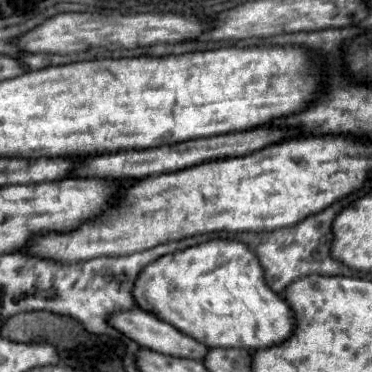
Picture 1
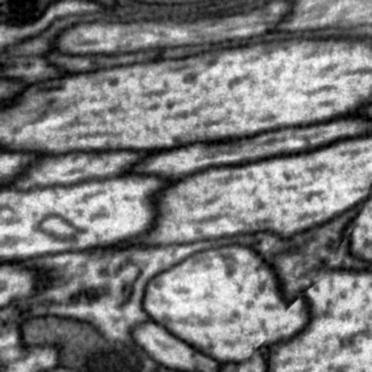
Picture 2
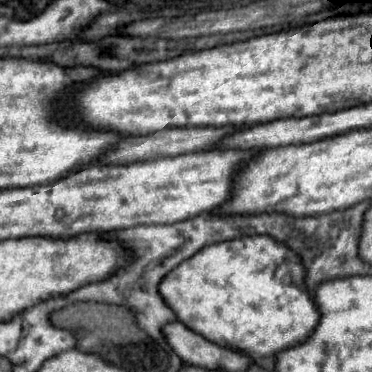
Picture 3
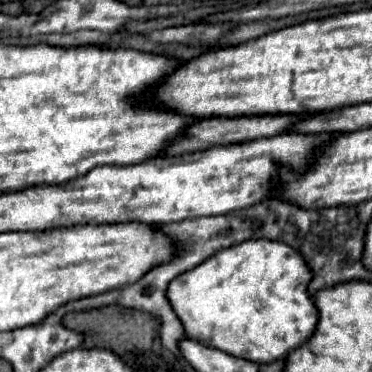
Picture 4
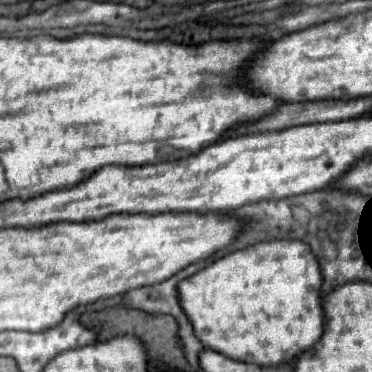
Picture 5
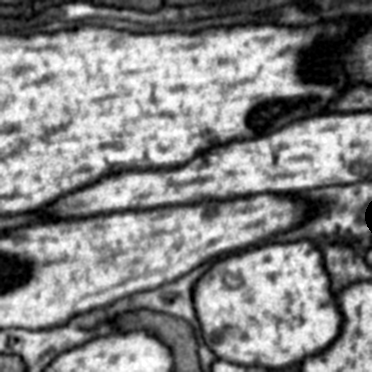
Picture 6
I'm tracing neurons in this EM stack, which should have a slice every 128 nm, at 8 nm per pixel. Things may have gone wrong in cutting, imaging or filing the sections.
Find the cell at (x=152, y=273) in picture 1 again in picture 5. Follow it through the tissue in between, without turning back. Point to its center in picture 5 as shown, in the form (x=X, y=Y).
(x=261, y=306)

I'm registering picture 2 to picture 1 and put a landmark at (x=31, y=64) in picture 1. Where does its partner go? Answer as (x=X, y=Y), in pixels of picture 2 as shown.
(x=26, y=72)

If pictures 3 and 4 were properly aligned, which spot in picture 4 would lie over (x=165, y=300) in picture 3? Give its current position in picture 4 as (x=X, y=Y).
(x=159, y=303)

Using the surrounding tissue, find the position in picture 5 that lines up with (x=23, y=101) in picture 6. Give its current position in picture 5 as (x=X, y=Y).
(x=23, y=101)

